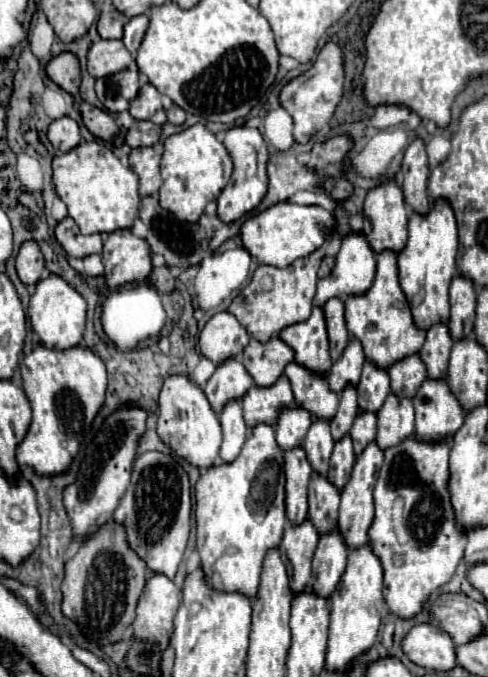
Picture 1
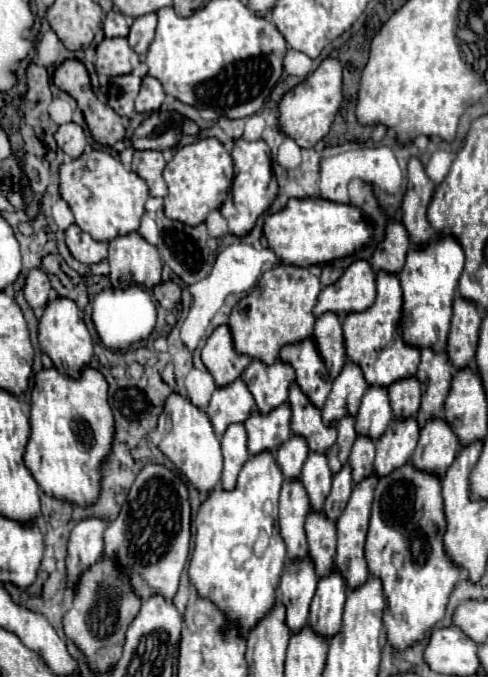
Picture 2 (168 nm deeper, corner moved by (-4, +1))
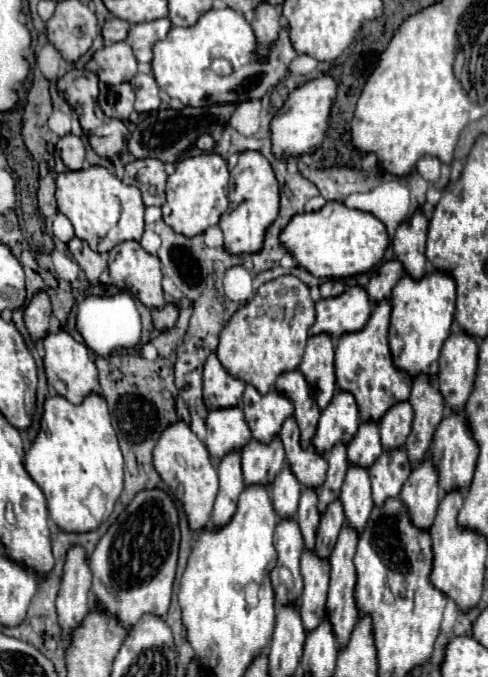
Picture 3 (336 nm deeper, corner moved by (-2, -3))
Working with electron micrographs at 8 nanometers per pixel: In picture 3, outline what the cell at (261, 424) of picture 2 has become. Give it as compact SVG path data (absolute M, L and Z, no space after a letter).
M278 435L268 443L250 439L242 449L244 483L252 485L252 481L264 481L264 485L270 485L272 477L284 467L284 461L284 445Z

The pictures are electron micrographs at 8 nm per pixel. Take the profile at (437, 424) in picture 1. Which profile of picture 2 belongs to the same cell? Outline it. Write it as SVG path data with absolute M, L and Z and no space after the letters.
M430 419L420 431L418 447L412 455L412 465L414 469L426 469L426 473L438 473L438 477L442 477L452 465L458 449L460 443L446 421Z

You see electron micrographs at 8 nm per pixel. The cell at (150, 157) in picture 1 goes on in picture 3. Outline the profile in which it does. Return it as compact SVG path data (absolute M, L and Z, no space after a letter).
M136 159L126 165L122 179L126 185L136 185L142 191L144 205L164 205L166 171L158 159Z

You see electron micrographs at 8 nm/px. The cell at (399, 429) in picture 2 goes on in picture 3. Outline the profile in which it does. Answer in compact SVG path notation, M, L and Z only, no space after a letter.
M386 449L368 469L372 481L372 499L376 505L388 497L396 497L412 471L406 449Z

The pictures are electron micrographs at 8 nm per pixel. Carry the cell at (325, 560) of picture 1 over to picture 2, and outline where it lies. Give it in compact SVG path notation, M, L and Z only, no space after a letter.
M334 569L332 575L318 581L318 589L310 605L308 625L314 625L318 633L326 633L326 637L334 637L334 633L338 633L338 625L342 625L344 601L346 583L344 577Z

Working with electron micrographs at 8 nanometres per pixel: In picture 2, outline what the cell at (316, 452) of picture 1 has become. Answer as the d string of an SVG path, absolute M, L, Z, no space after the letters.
M310 453L304 463L300 481L302 481L302 485L306 485L306 493L310 497L310 507L314 511L322 511L322 505L330 493L330 481L332 481L332 473L330 473L326 455Z

